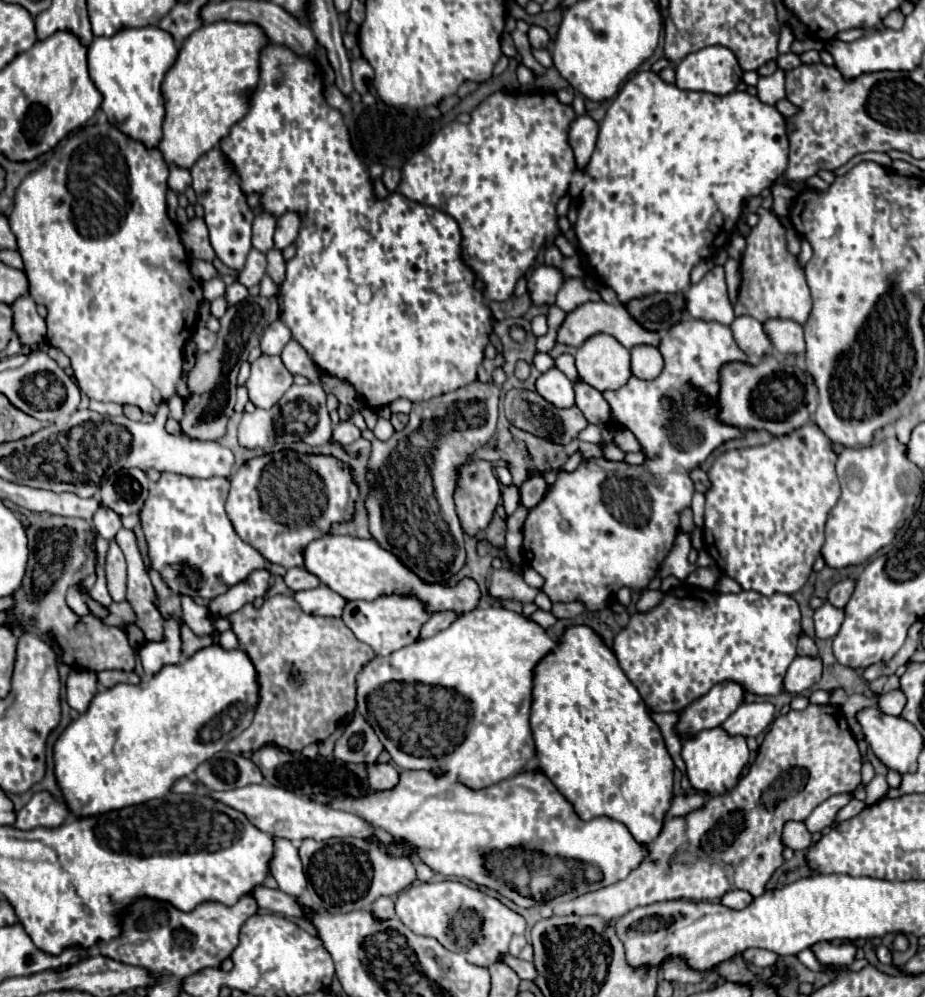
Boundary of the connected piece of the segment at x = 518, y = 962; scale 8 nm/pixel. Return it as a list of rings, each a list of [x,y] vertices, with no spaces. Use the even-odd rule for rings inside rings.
[[[506,955],[506,957],[504,957],[504,963],[510,965],[510,967],[516,971],[516,975],[518,975],[520,979],[536,981],[536,977],[538,977],[534,965],[528,963],[528,961],[522,961],[522,959],[516,959],[516,957],[512,957],[512,955]]]

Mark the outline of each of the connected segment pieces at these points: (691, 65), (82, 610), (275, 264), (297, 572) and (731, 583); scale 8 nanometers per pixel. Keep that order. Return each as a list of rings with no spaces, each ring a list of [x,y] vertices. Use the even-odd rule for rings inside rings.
[[[714,45],[686,55],[676,67],[676,87],[726,95],[742,81],[742,69],[726,47]]]
[[[74,587],[74,589],[70,589],[68,591],[68,595],[66,595],[66,603],[68,603],[68,607],[76,613],[76,615],[80,615],[80,617],[84,617],[84,615],[88,615],[88,605],[86,605],[86,601],[84,601],[84,595]]]
[[[272,249],[272,251],[266,253],[266,257],[267,274],[275,283],[281,284],[285,279],[286,273],[286,261],[284,261],[284,257],[282,257],[282,251],[280,251],[280,249]]]
[[[292,567],[286,571],[284,581],[290,589],[294,591],[302,591],[302,589],[314,589],[320,585],[320,579],[316,579],[316,575],[312,575],[310,571],[302,569],[302,567]]]
[[[720,575],[720,577],[718,577],[716,589],[718,589],[720,593],[740,593],[740,591],[742,591],[742,587],[740,587],[734,579],[730,579],[728,575]]]

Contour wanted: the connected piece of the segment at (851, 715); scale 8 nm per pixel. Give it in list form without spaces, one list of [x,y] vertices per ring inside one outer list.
[[[850,695],[850,697],[846,699],[846,703],[842,705],[842,711],[844,711],[844,715],[846,715],[846,721],[848,721],[848,725],[850,725],[850,729],[854,731],[854,735],[856,735],[858,741],[862,741],[864,735],[862,735],[862,727],[860,727],[860,723],[858,723],[858,719],[856,719],[856,713],[862,711],[862,709],[866,709],[868,705],[872,705],[872,701],[878,701],[878,695],[872,697],[872,699],[866,697],[866,695]]]

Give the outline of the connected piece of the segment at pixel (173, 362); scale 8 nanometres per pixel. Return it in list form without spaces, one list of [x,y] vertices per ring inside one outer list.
[[[92,125],[92,127],[82,127],[64,141],[64,145],[54,149],[54,155],[36,171],[32,171],[22,185],[16,189],[14,195],[14,211],[10,215],[10,225],[12,231],[18,239],[18,251],[24,259],[24,269],[30,281],[30,295],[36,303],[42,303],[48,309],[46,325],[48,325],[48,335],[46,341],[48,345],[64,351],[68,355],[70,365],[74,369],[76,383],[80,391],[84,391],[90,399],[96,401],[112,401],[120,405],[136,405],[144,413],[156,413],[160,401],[170,399],[174,391],[180,391],[182,397],[188,395],[186,391],[186,379],[182,377],[182,363],[184,363],[184,345],[190,339],[190,329],[194,331],[196,325],[196,309],[202,303],[202,285],[190,275],[188,271],[188,255],[180,243],[178,227],[168,219],[166,215],[166,179],[168,179],[168,165],[164,163],[164,157],[160,155],[158,149],[146,149],[142,143],[122,135],[116,127],[112,125]]]

